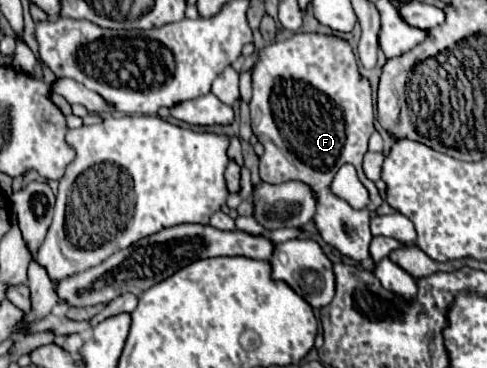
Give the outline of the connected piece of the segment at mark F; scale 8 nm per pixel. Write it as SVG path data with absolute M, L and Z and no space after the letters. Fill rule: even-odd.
M295 33L285 41L265 45L257 51L251 73L253 99L251 119L253 133L265 147L259 161L261 179L265 183L301 181L313 189L317 211L315 227L325 243L341 255L357 261L365 271L373 273L375 261L369 257L371 213L383 203L375 183L363 173L363 155L373 127L371 83L357 69L357 59L347 41L335 35ZM351 163L361 183L369 189L371 203L357 211L347 201L331 193L331 181L341 165Z

